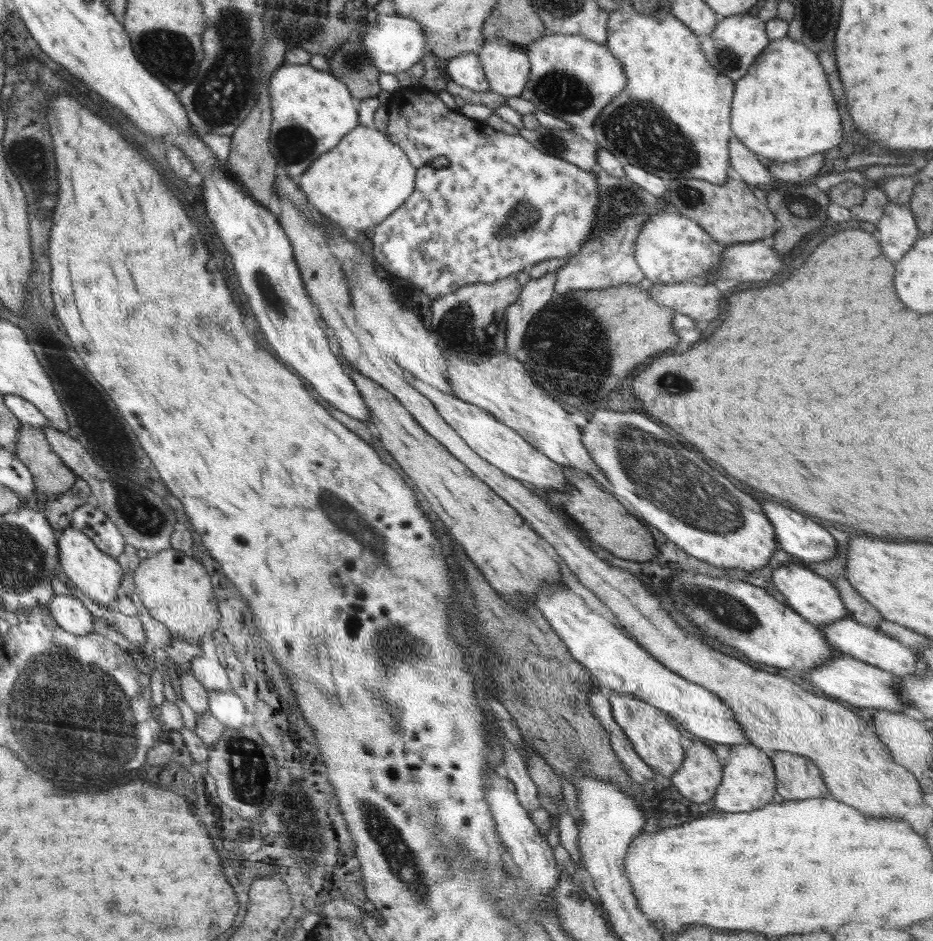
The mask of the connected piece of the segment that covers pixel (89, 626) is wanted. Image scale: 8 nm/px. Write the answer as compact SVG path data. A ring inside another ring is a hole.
M58 595L50 601L48 608L54 621L60 628L76 636L84 636L93 632L93 616L72 595Z

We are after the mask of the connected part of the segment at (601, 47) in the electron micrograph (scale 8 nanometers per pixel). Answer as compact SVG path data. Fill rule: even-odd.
M544 34L530 43L527 49L530 76L519 97L534 104L536 111L566 121L572 129L594 126L594 121L606 104L626 88L628 79L622 63L614 58L605 44L579 34Z

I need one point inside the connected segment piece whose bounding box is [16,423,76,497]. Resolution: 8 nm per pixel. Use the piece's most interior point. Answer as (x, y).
(51, 474)

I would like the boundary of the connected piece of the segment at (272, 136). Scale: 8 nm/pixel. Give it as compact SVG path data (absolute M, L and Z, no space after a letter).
M286 64L271 78L269 151L277 160L278 171L297 179L318 156L332 150L359 126L357 102L332 74L308 64Z

